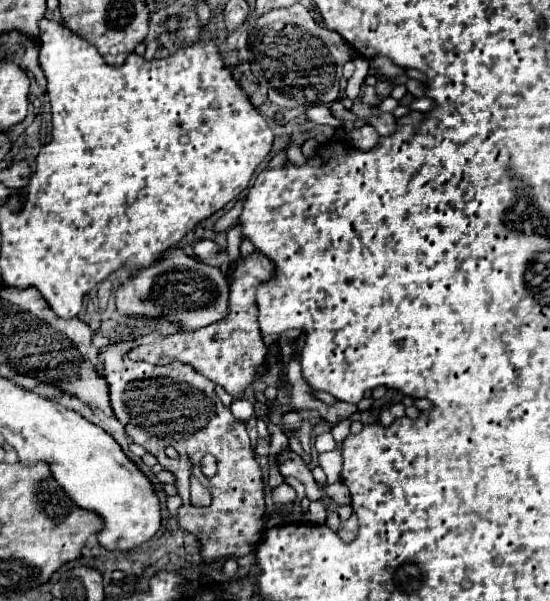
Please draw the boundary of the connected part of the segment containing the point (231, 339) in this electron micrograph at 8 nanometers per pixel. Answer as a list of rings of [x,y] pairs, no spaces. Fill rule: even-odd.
[[[253,252],[249,258],[241,258],[233,270],[231,292],[229,292],[229,318],[225,322],[209,324],[199,330],[179,332],[173,336],[159,336],[149,346],[137,346],[131,350],[133,360],[145,360],[149,364],[167,364],[171,360],[181,360],[191,364],[197,372],[205,374],[209,380],[223,386],[231,396],[241,394],[247,386],[259,380],[257,366],[265,362],[265,344],[261,340],[259,324],[257,324],[257,302],[255,290],[263,280],[275,274],[275,266],[271,260],[259,252]]]

